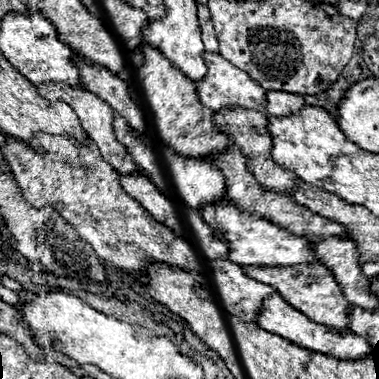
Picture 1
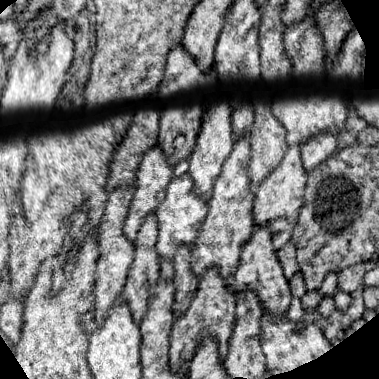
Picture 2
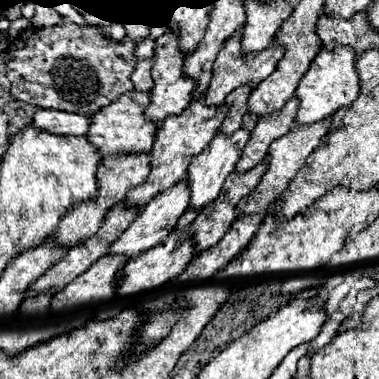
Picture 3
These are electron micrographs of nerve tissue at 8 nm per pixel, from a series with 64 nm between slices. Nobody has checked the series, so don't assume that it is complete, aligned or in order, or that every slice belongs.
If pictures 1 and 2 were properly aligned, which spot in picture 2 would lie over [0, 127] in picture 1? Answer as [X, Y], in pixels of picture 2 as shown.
[24, 331]

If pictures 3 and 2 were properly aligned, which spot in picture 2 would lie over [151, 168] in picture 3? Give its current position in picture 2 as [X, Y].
[247, 168]

